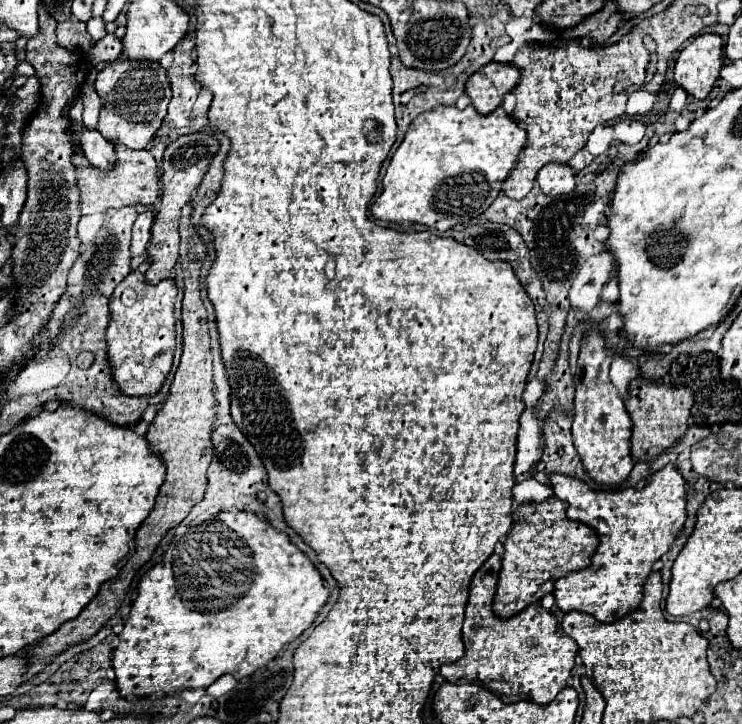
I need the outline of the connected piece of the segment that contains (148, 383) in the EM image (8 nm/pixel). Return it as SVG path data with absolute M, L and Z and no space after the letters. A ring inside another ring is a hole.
M145 260L137 270L133 270L125 280L121 280L109 302L111 320L105 332L107 360L113 382L127 396L155 396L173 364L173 350L175 350L173 302L177 296L177 286L171 278L155 286L145 284L147 268L149 260ZM123 292L131 292L131 306L121 300Z

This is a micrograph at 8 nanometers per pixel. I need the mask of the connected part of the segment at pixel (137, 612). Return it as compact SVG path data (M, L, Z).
M221 512L213 520L207 520L203 524L181 526L177 530L177 536L173 538L173 542L169 544L163 560L159 564L155 564L141 578L137 600L133 602L131 614L125 620L123 632L119 634L119 646L113 652L113 670L115 670L115 684L119 688L119 694L127 698L127 696L149 696L149 694L157 694L157 692L171 694L171 692L185 690L185 688L207 688L221 674L231 674L237 680L241 680L243 676L253 674L257 668L263 668L269 660L273 660L279 654L279 650L285 644L289 644L297 636L301 636L303 630L307 630L313 624L313 620L317 618L317 614L323 608L323 604L327 602L327 598L329 598L329 590L325 588L323 578L321 578L319 570L313 566L313 562L295 544L289 542L287 534L275 530L269 522L261 520L253 512Z

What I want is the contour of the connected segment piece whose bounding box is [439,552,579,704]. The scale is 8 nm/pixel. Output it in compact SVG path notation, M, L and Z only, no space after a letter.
M495 552L485 560L479 572L475 572L463 622L465 656L453 664L445 664L439 672L447 682L475 682L507 704L517 700L547 704L567 686L567 678L571 676L579 648L567 634L559 634L555 616L541 608L541 604L531 604L507 620L499 618L489 606L493 604L499 568L501 556Z

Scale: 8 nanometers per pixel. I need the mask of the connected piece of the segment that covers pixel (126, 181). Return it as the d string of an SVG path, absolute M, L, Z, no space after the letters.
M123 144L115 146L115 154L117 154L117 162L109 170L85 168L77 172L77 186L81 190L81 212L83 214L95 214L107 208L121 208L121 206L139 204L139 202L145 206L155 204L157 190L159 190L155 158L147 150L131 150Z

